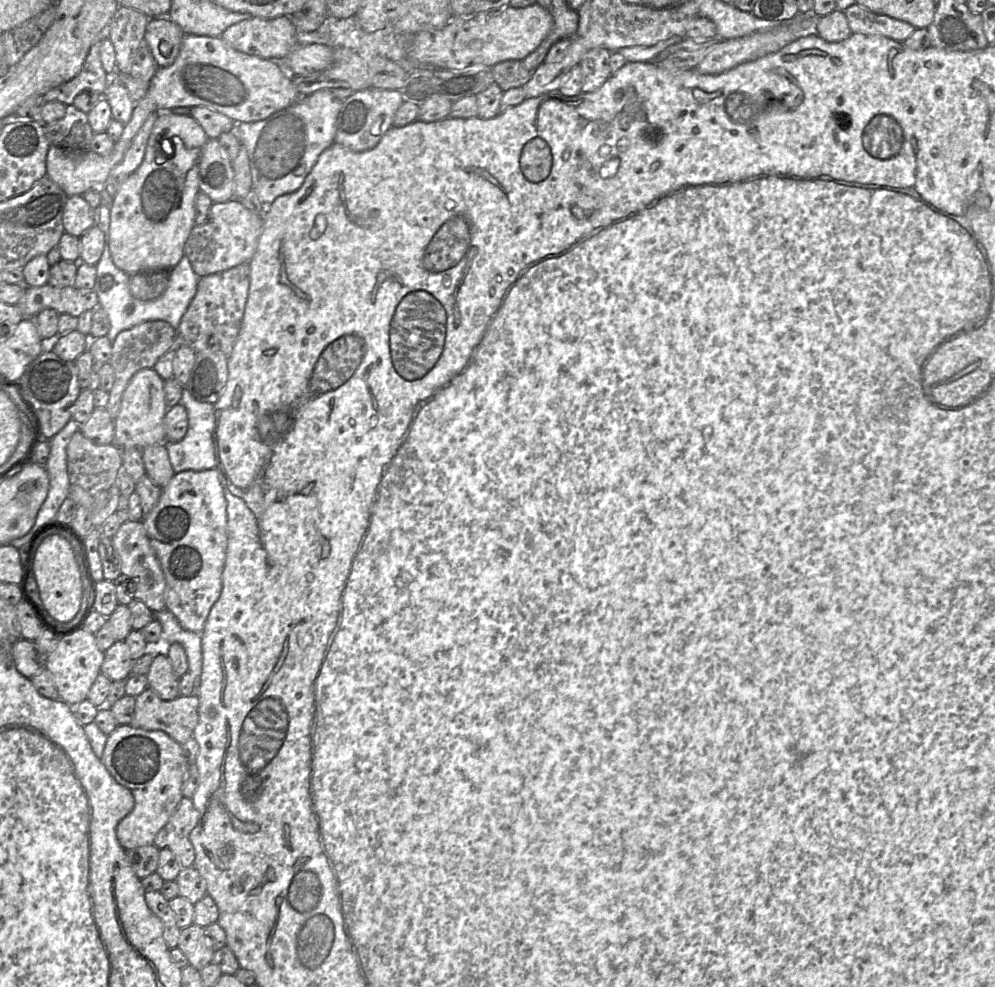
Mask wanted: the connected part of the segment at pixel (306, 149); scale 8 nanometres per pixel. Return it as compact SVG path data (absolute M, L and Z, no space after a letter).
M331 89L301 96L294 104L256 122L235 122L231 130L247 150L252 190L270 205L277 197L298 190L320 154L334 143L342 101Z

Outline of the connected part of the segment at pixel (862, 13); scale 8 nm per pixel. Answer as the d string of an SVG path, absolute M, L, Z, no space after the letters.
M858 3L851 5L844 13L853 33L885 36L903 42L916 30L908 22L875 13Z

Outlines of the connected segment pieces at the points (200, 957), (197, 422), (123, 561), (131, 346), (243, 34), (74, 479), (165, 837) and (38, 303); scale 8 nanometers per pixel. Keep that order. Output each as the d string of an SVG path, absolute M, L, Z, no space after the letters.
M194 923L181 929L177 947L187 957L189 965L198 971L212 961L214 949L211 940L205 929Z
M185 387L180 403L187 410L188 430L180 441L164 442L174 472L216 468L214 404L196 400Z
M143 521L123 522L111 539L120 558L121 573L135 581L135 598L142 601L153 612L166 610L165 576L151 546Z
M163 320L146 321L118 333L112 344L112 355L109 361L115 372L115 381L109 391L109 401L106 406L113 419L119 413L122 395L134 374L141 369L153 368L158 359L175 348L178 342L178 330L176 331L168 322Z
M289 16L250 19L231 25L222 39L238 51L283 61L297 45L298 30Z
M80 430L72 435L66 454L70 484L82 487L93 497L117 485L123 472L117 444L95 444Z
M182 797L165 826L157 833L153 844L169 849L182 868L194 867L195 850L190 833L198 822L198 811L191 798Z
M47 283L40 287L26 287L15 305L23 318L34 318L44 309L79 317L98 306L98 297L93 290L80 290L74 286L54 287Z

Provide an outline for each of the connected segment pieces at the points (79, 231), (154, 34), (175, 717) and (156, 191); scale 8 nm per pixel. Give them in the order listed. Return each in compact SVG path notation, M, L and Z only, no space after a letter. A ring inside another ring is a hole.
M82 195L68 197L63 212L64 232L80 237L96 224L96 211Z
M158 15L150 18L144 35L144 42L160 68L174 63L184 35L180 26L168 16Z
M147 687L135 697L134 727L163 731L179 744L194 735L199 716L196 695L179 695L172 700L161 699Z
M171 111L159 113L140 166L120 186L111 202L109 248L114 265L126 274L171 270L184 256L184 246L195 226L195 200L200 191L199 168L202 150L208 137L202 126L190 115L178 115ZM162 139L170 139L174 145L172 157L161 152Z

